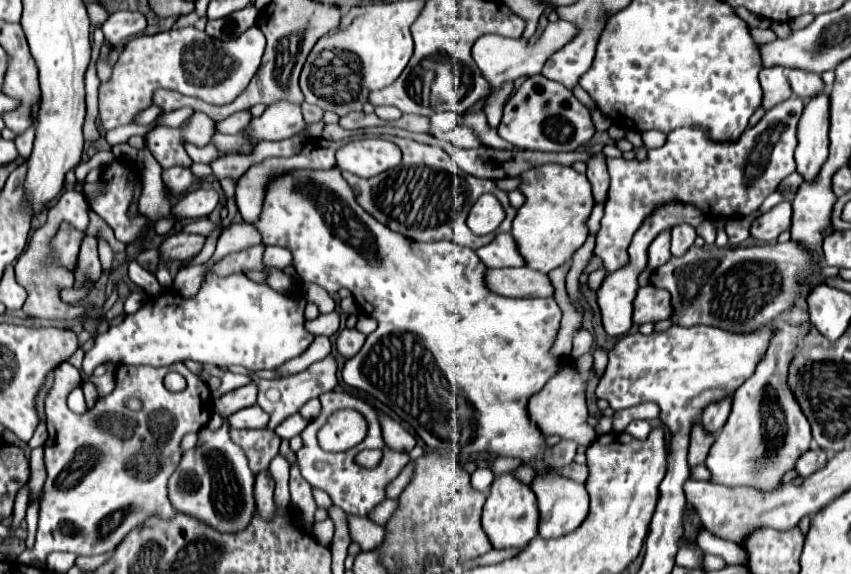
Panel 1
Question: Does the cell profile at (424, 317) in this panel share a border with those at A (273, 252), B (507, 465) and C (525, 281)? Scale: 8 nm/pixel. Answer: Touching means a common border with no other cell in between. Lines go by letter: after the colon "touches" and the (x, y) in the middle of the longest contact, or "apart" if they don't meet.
A: touches (285, 248)
B: touches (512, 457)
C: touches (511, 296)

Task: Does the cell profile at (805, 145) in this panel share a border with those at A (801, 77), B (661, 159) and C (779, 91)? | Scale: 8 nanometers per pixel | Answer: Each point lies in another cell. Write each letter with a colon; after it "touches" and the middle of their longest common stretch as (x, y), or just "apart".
A: touches (814, 94)
B: touches (802, 111)
C: apart

